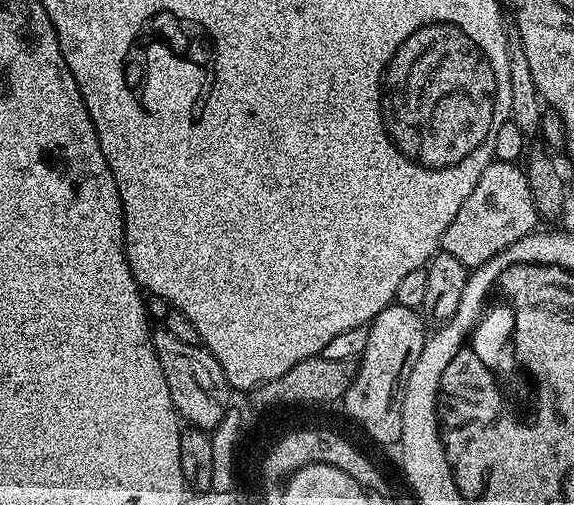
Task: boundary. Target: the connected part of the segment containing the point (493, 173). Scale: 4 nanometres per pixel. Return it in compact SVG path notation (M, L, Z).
M495 161L480 173L476 189L468 193L468 201L460 205L460 213L456 213L452 225L444 229L440 247L457 257L465 267L473 269L492 261L492 257L508 249L508 245L516 245L516 241L531 234L539 223L540 216L525 170L518 163Z

